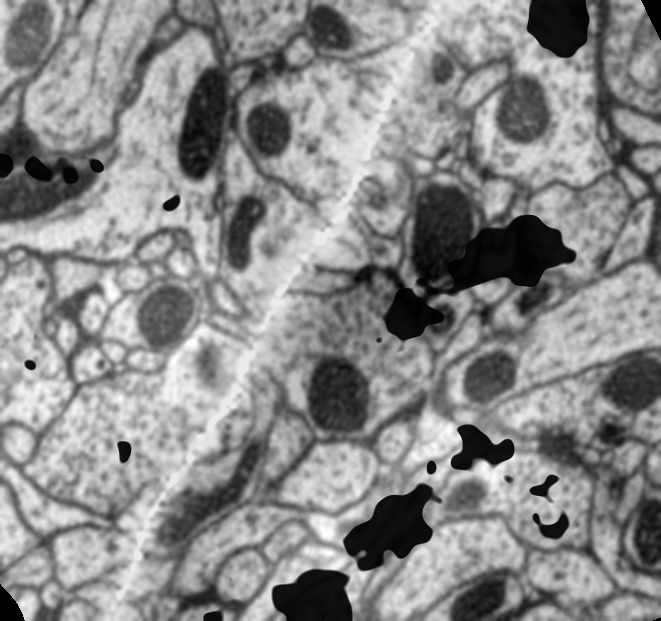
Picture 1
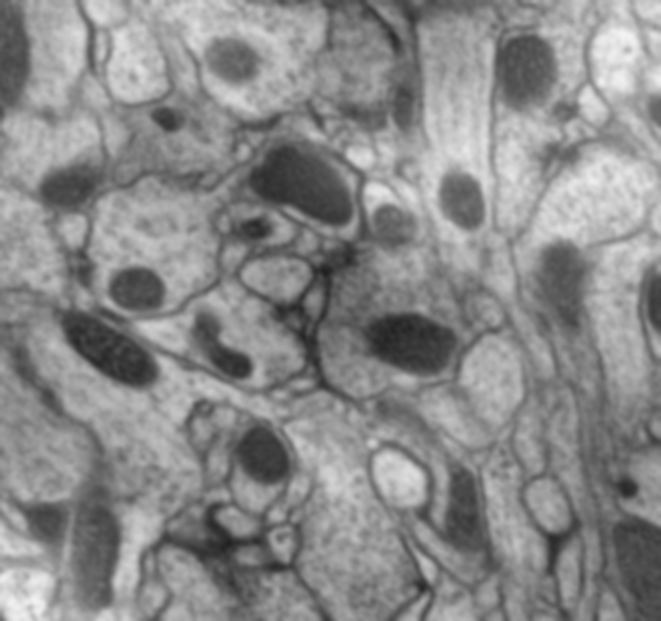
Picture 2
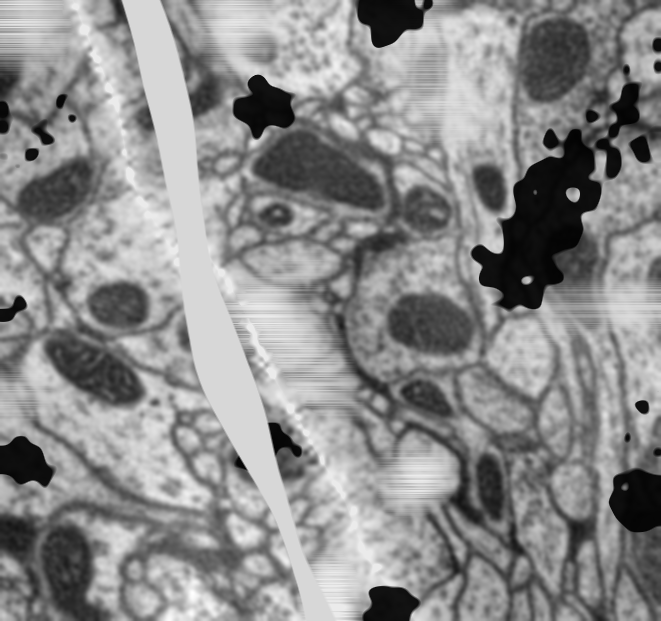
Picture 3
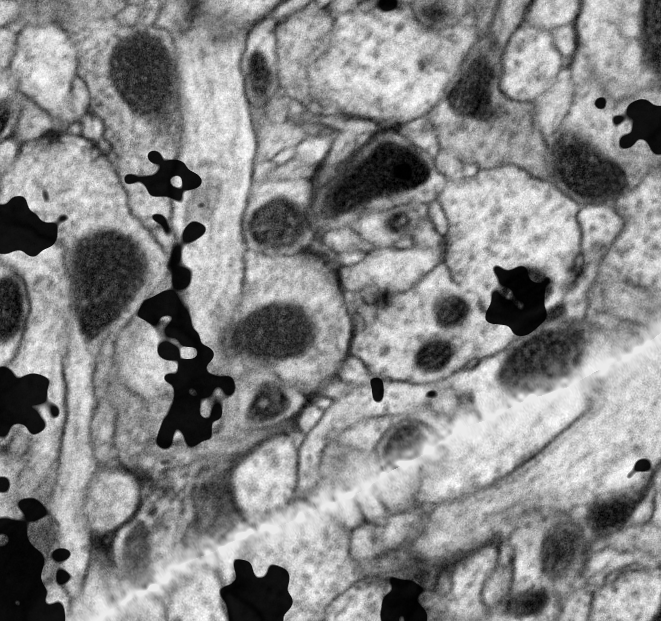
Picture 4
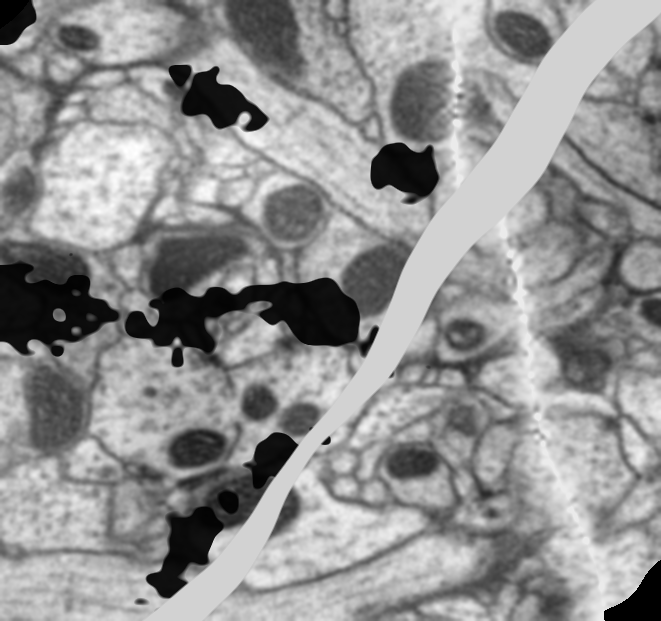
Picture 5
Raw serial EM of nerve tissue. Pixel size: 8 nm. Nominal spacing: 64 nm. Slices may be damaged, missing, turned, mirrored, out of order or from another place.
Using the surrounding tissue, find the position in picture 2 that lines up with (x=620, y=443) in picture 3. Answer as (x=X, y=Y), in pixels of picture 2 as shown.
(x=599, y=457)

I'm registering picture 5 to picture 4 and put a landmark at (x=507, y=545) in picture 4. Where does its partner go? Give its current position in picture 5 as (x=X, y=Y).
(x=406, y=614)

